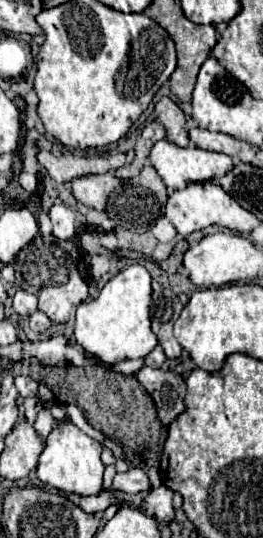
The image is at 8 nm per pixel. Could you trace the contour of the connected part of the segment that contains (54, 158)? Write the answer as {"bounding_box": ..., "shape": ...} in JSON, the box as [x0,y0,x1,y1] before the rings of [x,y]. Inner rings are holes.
{"bounding_box":[38,151,124,183],"shape":[[[40,151],[38,161],[54,181],[68,183],[68,181],[74,181],[76,177],[116,171],[124,165],[124,155],[116,153],[116,155],[110,155],[110,157],[90,159],[90,157],[74,157],[70,153],[54,155],[50,151]]]}

